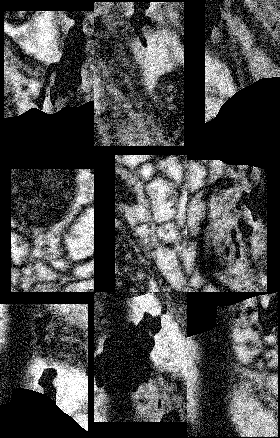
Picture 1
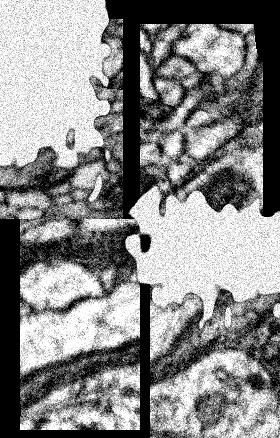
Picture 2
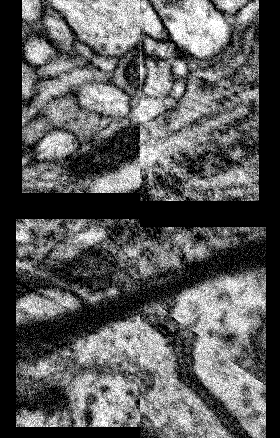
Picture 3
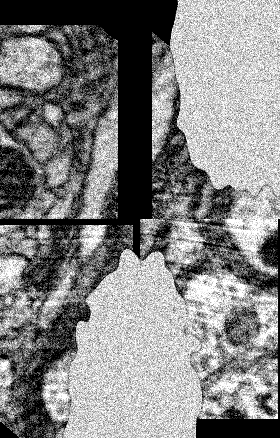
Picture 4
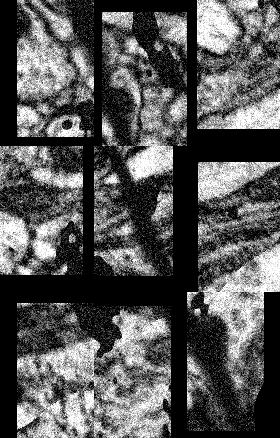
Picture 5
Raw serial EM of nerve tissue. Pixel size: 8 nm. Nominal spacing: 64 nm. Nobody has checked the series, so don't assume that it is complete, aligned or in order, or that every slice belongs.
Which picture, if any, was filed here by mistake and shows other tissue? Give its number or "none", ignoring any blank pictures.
none

